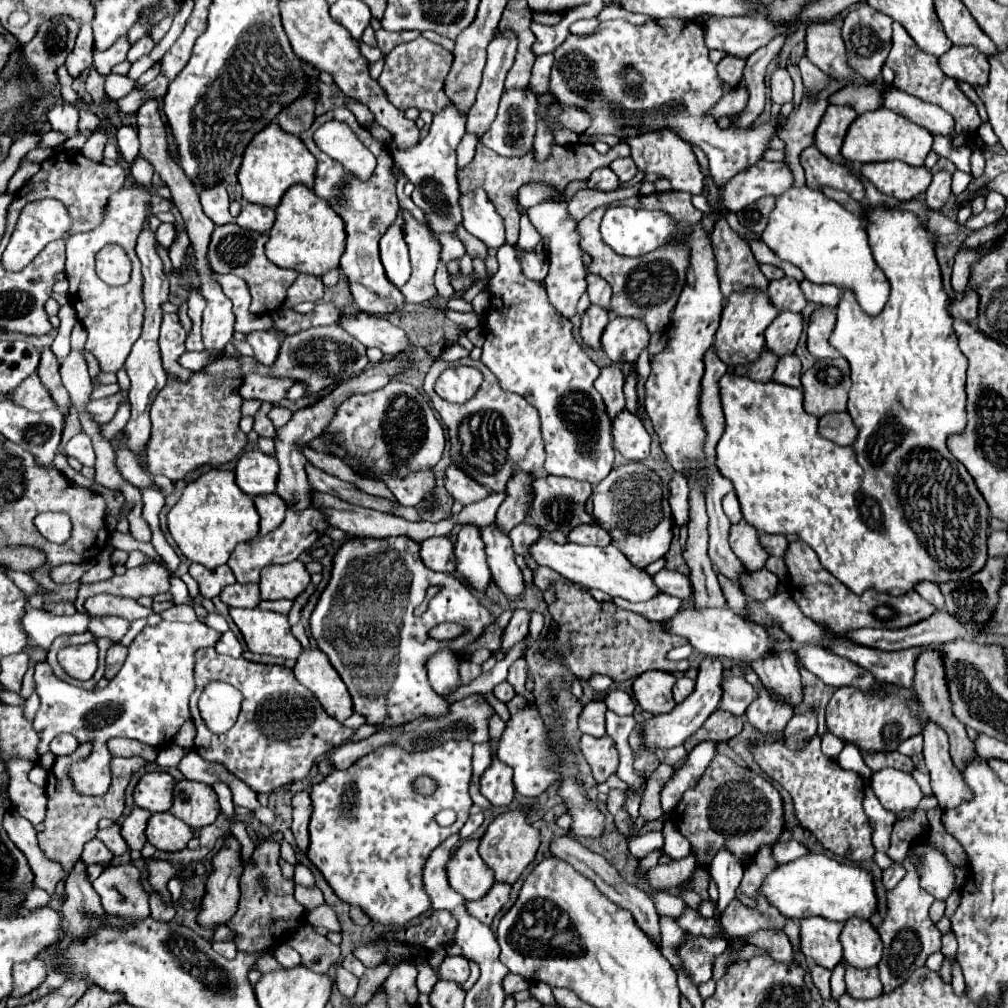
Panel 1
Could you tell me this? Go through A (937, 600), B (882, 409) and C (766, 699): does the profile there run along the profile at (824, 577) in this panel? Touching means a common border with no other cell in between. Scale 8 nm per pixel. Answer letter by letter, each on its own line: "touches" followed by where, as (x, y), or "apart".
A: touches (926, 600)
B: touches (842, 582)
C: apart

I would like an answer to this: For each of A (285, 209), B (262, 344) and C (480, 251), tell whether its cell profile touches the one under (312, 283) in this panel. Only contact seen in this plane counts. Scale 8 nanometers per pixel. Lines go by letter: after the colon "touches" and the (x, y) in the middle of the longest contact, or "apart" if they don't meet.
A: touches (309, 274)
B: apart
C: apart

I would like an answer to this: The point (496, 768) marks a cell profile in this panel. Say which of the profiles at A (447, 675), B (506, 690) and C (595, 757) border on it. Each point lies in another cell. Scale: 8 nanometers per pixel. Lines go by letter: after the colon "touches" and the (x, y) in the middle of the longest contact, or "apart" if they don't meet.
A: apart
B: apart
C: apart

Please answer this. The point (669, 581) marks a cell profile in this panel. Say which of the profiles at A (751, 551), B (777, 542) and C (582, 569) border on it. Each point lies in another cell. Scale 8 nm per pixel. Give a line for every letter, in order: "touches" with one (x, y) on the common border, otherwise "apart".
A: apart
B: apart
C: touches (655, 584)

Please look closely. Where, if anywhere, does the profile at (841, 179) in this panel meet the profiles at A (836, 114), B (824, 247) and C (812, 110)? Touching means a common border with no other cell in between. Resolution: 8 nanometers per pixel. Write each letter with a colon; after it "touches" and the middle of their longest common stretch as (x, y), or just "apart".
A: touches (823, 153)
B: touches (813, 188)
C: touches (800, 163)

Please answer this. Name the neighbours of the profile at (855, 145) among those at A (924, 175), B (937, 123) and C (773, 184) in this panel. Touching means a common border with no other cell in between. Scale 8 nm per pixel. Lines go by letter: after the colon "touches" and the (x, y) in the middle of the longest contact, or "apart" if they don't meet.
A: touches (893, 160)
B: touches (908, 119)
C: apart

